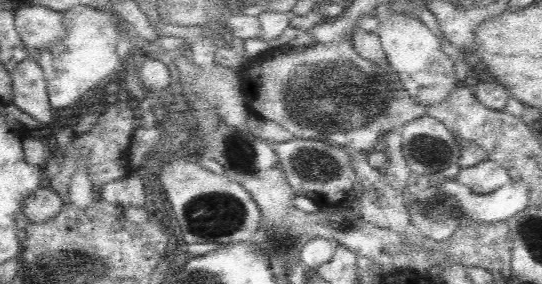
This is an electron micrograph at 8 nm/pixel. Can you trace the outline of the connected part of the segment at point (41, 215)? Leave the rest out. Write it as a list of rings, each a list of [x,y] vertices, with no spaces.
[[[41,186],[33,194],[29,194],[25,202],[21,202],[21,214],[27,218],[27,222],[35,222],[35,224],[57,216],[61,208],[63,208],[63,200],[59,192]]]

